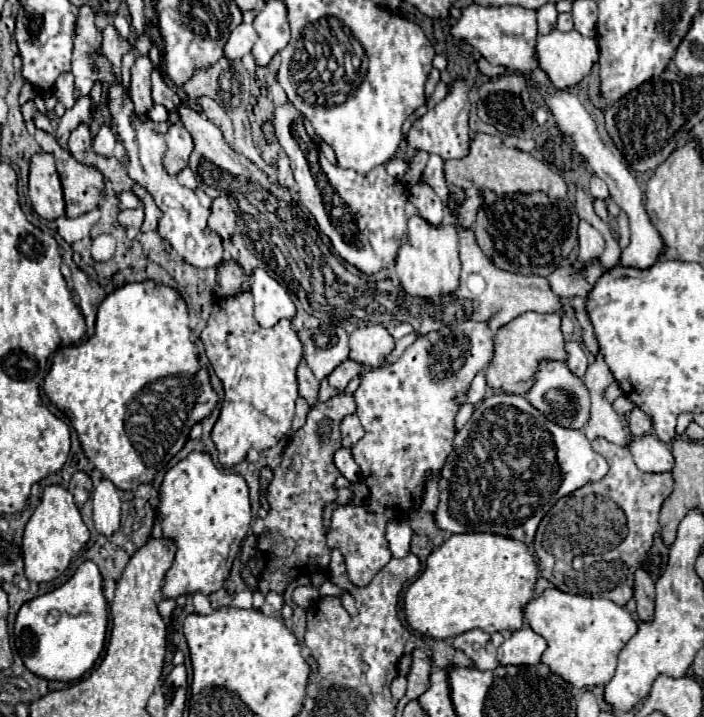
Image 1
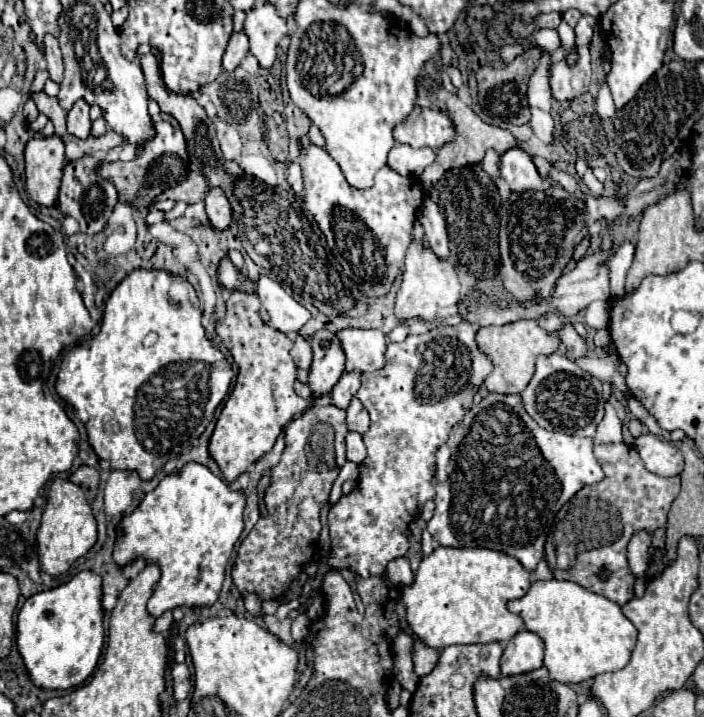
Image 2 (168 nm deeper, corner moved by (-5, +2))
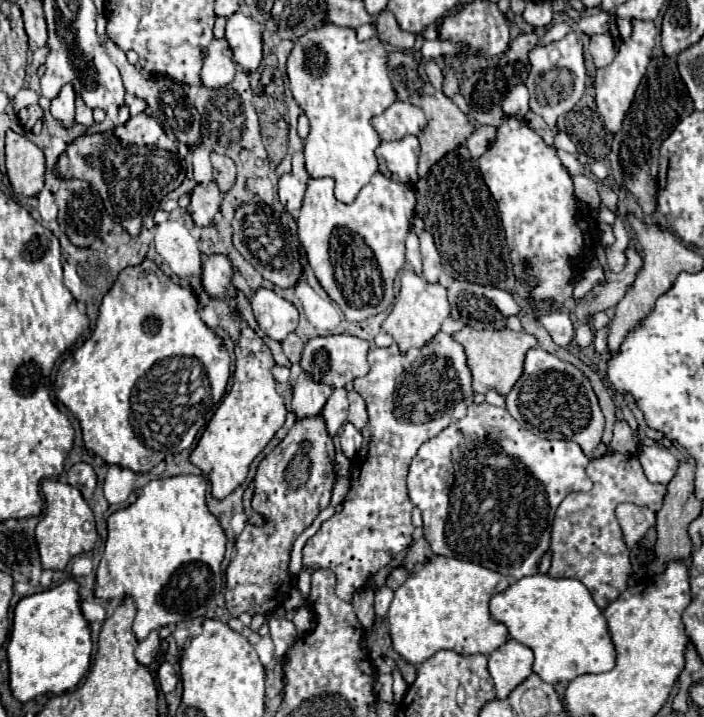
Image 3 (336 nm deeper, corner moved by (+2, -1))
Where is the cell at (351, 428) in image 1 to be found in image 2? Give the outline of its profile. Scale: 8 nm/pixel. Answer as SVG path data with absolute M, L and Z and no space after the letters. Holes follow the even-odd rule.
M352 398L350 406L348 406L348 430L350 430L350 432L364 434L368 428L370 428L368 412L366 412L364 406L358 402L358 398Z

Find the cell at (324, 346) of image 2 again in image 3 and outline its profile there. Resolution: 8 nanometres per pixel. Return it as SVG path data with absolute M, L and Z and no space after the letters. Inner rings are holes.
M301 373L293 387L293 411L297 419L321 415L323 405L329 399L331 391L333 389L329 385L315 383L311 381L311 377L307 377L307 373Z

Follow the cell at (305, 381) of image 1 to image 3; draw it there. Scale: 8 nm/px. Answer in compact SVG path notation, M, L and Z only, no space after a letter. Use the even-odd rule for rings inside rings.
M289 333L281 345L283 345L283 353L287 355L287 359L289 359L291 363L299 363L299 357L301 357L301 353L303 353L303 345L305 345L305 343L303 343L295 333Z

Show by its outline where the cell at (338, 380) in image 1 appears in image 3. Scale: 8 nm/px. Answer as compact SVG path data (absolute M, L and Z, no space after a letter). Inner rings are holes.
M335 389L333 391L333 395L329 397L327 405L323 407L321 417L325 421L325 427L327 427L329 437L335 437L337 431L347 421L347 391L345 389Z

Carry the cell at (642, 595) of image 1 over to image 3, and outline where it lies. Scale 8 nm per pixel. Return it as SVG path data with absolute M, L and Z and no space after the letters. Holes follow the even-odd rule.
M623 503L617 507L617 519L629 547L633 547L645 535L645 531L655 525L655 513L651 509L631 503Z

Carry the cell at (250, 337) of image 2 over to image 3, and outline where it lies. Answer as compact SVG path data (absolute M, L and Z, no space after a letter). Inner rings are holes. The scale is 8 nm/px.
M245 327L241 331L235 355L237 361L231 391L223 397L221 405L217 407L215 415L207 423L201 439L189 455L189 461L209 477L211 495L215 499L225 499L245 481L249 465L275 437L287 415L283 399L277 393L275 379L271 375L271 367L275 365L273 355L251 327Z

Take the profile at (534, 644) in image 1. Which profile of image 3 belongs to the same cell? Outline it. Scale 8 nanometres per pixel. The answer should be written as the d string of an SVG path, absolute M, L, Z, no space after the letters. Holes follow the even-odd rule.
M509 639L497 651L493 651L489 655L489 673L493 677L497 697L507 699L507 695L533 673L531 665L531 649L513 639Z

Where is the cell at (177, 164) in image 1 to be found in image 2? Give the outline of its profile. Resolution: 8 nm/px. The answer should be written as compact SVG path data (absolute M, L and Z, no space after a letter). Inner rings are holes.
M166 120L154 122L154 126L156 126L156 136L150 142L146 142L146 146L142 146L142 150L138 150L138 154L132 162L114 162L114 164L106 164L106 166L102 166L102 170L98 170L104 178L110 178L116 184L120 200L130 202L130 204L138 206L140 210L148 208L150 202L160 192L182 182L180 178L188 172L186 138L184 138L180 126L174 126Z

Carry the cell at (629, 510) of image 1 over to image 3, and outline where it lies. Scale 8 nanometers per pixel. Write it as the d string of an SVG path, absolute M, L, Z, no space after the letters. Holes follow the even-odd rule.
M605 453L589 461L587 475L593 481L593 489L587 493L571 493L557 507L551 531L553 563L549 577L573 577L583 581L591 591L597 607L605 609L627 589L627 579L631 575L629 549L623 541L623 533L615 517L615 507L619 503L635 503L649 507L651 511L659 511L667 489L647 481L635 455Z

